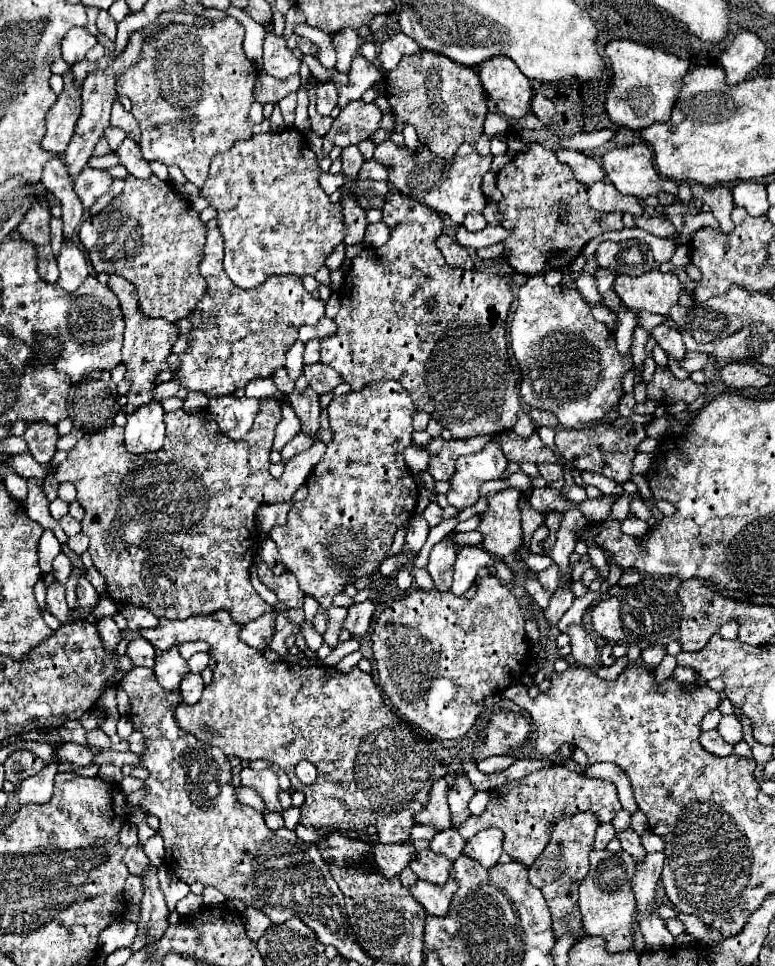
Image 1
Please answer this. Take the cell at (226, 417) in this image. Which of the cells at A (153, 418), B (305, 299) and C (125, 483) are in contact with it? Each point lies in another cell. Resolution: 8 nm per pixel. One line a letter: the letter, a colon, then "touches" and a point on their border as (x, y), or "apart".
A: apart
B: touches (221, 395)
C: touches (225, 434)

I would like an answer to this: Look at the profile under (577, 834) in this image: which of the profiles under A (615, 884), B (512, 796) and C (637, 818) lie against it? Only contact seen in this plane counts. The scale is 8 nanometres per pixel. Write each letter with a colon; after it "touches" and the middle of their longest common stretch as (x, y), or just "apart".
A: touches (578, 891)
B: touches (557, 822)
C: apart

